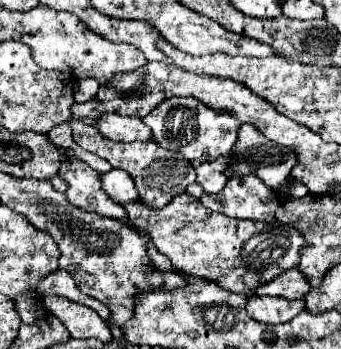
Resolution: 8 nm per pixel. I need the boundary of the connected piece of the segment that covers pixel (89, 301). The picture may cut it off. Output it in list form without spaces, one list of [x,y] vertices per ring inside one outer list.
[[[58,268],[58,270],[54,270],[52,274],[48,274],[46,278],[42,278],[42,280],[38,282],[38,286],[36,286],[36,292],[42,294],[42,296],[50,296],[50,294],[52,294],[52,296],[68,298],[70,302],[84,304],[84,306],[92,308],[94,312],[98,312],[98,316],[100,316],[104,322],[110,322],[110,310],[108,310],[108,306],[100,306],[98,300],[94,300],[92,296],[80,292],[80,290],[76,288],[74,278],[72,278],[66,270],[62,270],[62,268]]]

